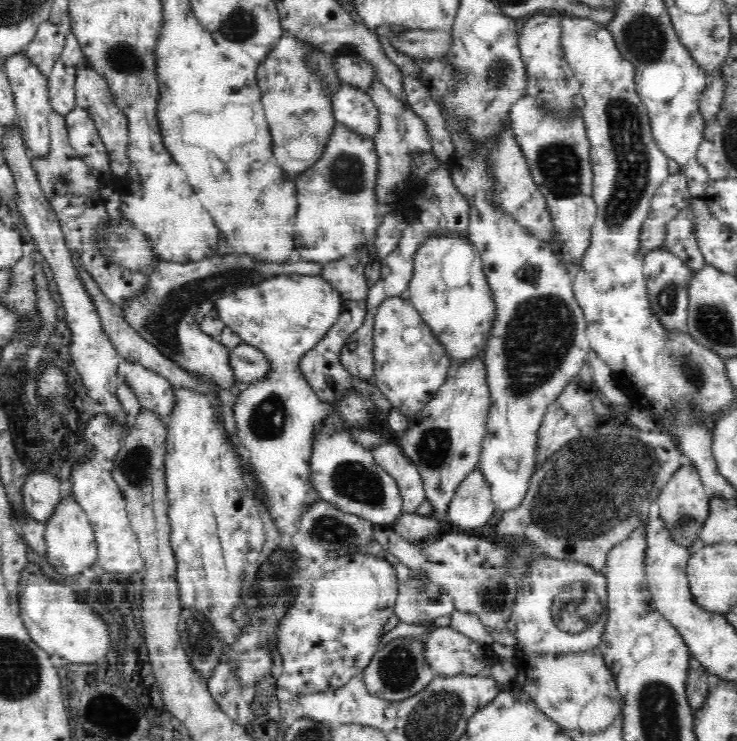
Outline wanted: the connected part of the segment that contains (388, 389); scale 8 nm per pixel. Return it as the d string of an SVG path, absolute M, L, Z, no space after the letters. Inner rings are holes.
M403 296L388 297L373 319L375 380L379 392L404 416L415 417L434 399L454 368L452 356L421 318L414 305Z

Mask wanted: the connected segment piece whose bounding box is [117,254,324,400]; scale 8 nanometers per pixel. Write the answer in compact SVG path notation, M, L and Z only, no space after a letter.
M219 255L214 260L202 260L196 264L176 264L166 263L162 260L151 261L151 264L142 270L144 277L143 288L133 296L127 298L122 304L118 304L119 312L126 320L126 323L144 340L153 344L160 352L166 355L170 360L177 362L182 368L213 378L221 388L224 389L222 394L218 394L218 400L225 395L232 393L232 384L235 380L232 379L230 363L228 360L229 348L222 344L218 338L214 338L202 331L198 320L196 320L196 311L200 308L200 304L206 301L216 301L216 299L225 296L234 296L238 290L242 288L252 288L257 286L266 279L274 278L280 274L300 274L305 276L321 276L324 272L323 264L315 262L298 262L298 264L288 264L288 266L269 266L268 264L255 264L252 260L247 260L244 256L236 255Z

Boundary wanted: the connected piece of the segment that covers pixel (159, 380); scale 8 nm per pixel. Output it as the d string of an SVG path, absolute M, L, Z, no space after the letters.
M130 361L118 364L116 370L120 382L136 396L141 408L148 408L156 412L166 421L170 414L174 391L171 384L157 372Z

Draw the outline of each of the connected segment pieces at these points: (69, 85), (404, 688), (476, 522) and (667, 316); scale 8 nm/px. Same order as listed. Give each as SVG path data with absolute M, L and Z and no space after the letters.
M60 59L54 62L47 80L51 107L60 114L66 114L76 108L75 95L76 67L69 68Z
M400 636L381 645L360 672L366 690L378 698L396 702L426 688L439 672L427 660L427 641L414 636Z
M476 466L456 487L447 509L449 522L462 531L471 531L485 525L494 510L490 485L480 466Z
M658 246L646 251L644 264L644 274L646 276L646 286L650 292L650 307L660 323L666 328L684 329L687 325L690 306L690 288L693 287L697 274L678 254L663 246Z

